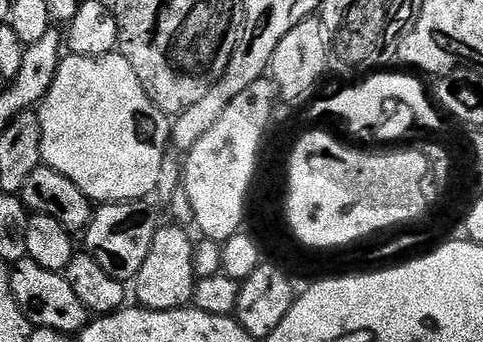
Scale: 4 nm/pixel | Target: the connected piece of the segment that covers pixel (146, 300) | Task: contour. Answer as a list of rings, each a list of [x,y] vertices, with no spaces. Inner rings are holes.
[[[181,225],[158,226],[155,241],[151,241],[151,253],[147,253],[147,261],[143,261],[143,269],[139,269],[135,286],[137,286],[136,302],[148,311],[176,311],[192,300],[193,288],[197,285],[197,274],[193,264],[194,236],[189,236]]]

